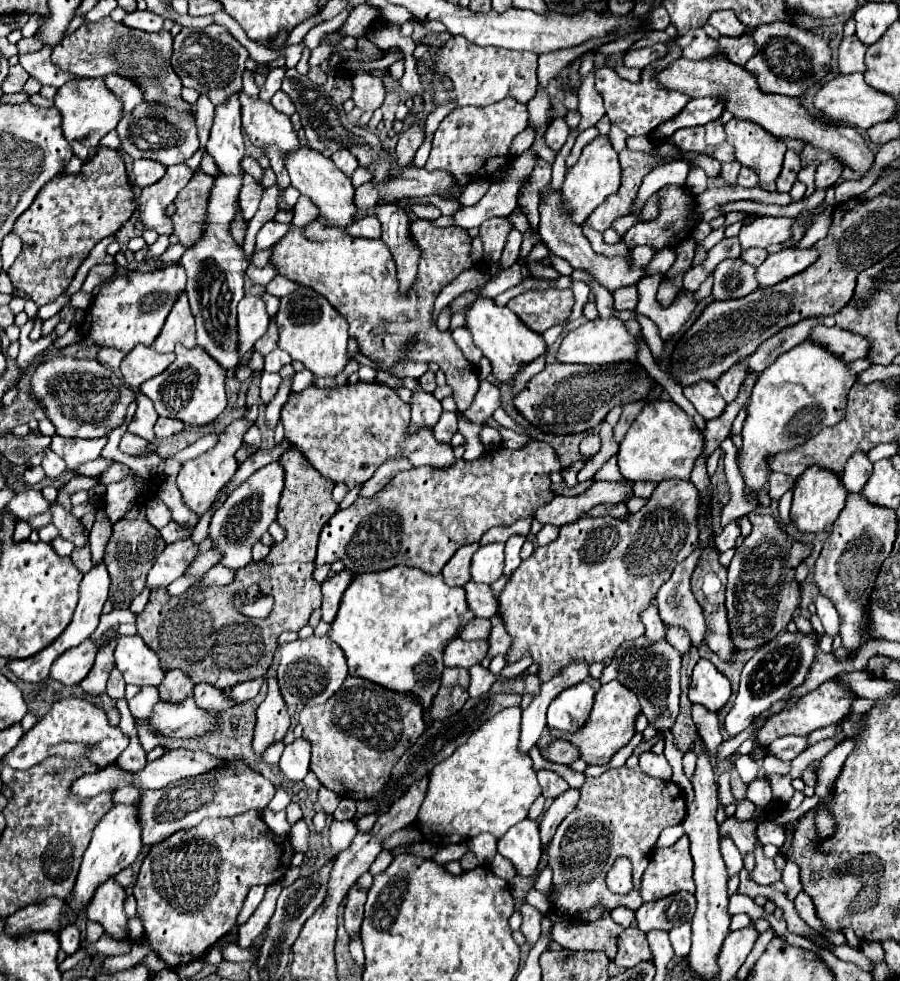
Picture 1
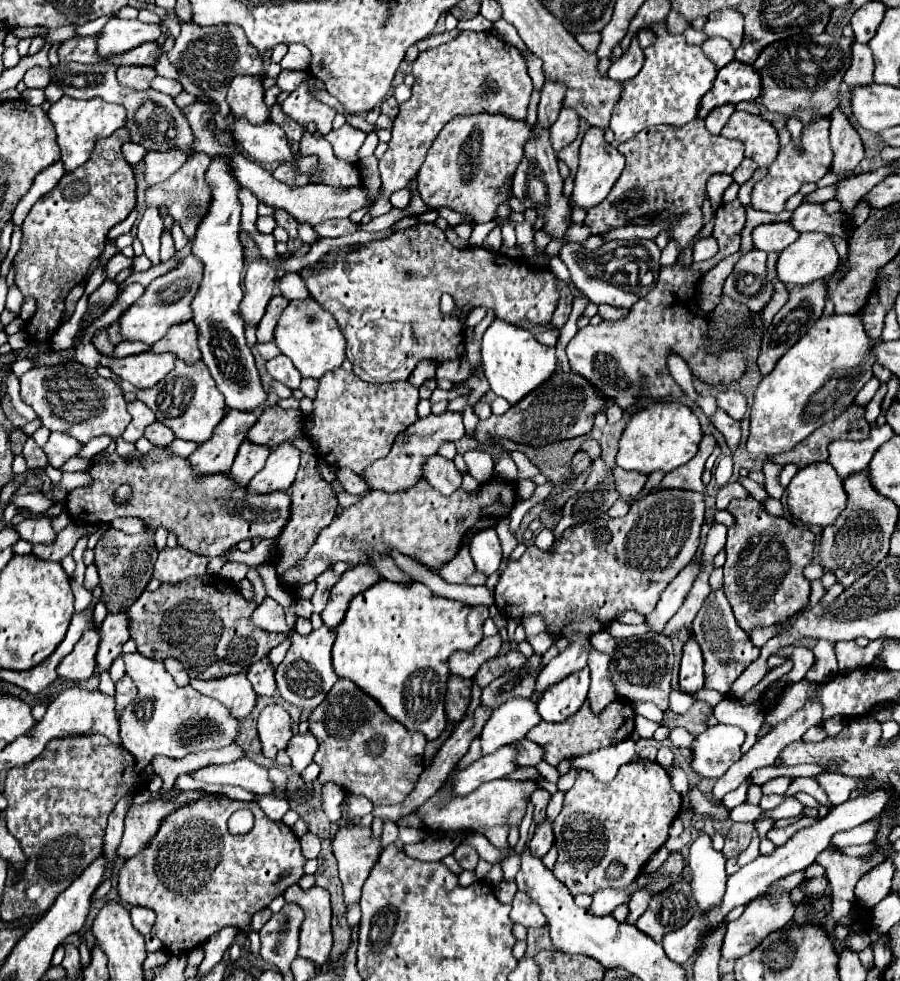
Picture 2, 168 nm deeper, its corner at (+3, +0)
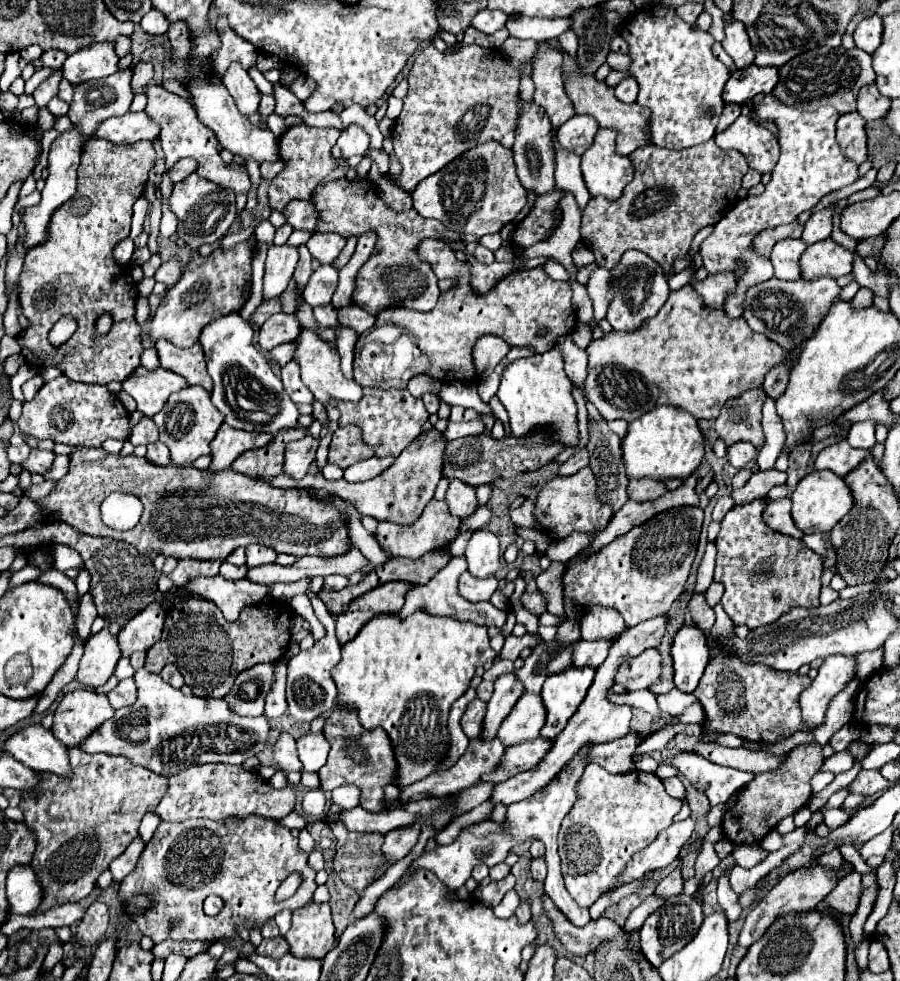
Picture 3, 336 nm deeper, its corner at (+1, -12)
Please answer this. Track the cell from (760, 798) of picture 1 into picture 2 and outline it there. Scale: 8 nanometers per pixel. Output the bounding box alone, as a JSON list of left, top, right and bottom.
[761,777,792,795]

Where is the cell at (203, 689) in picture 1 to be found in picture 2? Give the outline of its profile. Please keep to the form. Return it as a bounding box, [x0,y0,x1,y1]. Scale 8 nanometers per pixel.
[190,672,256,718]

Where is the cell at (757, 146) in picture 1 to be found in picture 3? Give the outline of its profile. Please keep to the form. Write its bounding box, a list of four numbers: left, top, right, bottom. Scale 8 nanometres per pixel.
[714,116,780,174]

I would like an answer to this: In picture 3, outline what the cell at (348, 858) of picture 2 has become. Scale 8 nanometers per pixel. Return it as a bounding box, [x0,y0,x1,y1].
[328,802,382,892]

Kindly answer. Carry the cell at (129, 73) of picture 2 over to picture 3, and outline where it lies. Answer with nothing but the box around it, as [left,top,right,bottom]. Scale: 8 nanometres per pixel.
[132,62,154,88]

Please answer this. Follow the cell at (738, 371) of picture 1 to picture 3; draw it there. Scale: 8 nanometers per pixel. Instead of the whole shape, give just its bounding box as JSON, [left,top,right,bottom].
[714,388,766,448]

